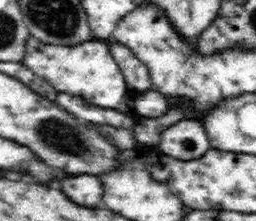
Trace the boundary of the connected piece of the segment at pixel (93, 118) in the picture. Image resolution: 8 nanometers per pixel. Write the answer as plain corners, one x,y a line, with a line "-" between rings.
57,92
55,102
61,104
63,108
67,108
75,117
87,120
87,122
95,122
95,124
115,124
115,126
119,126
119,124
131,124
129,117
123,114
117,114
113,110
95,108
91,104
85,104
81,98
71,96
71,94
65,94
65,92

